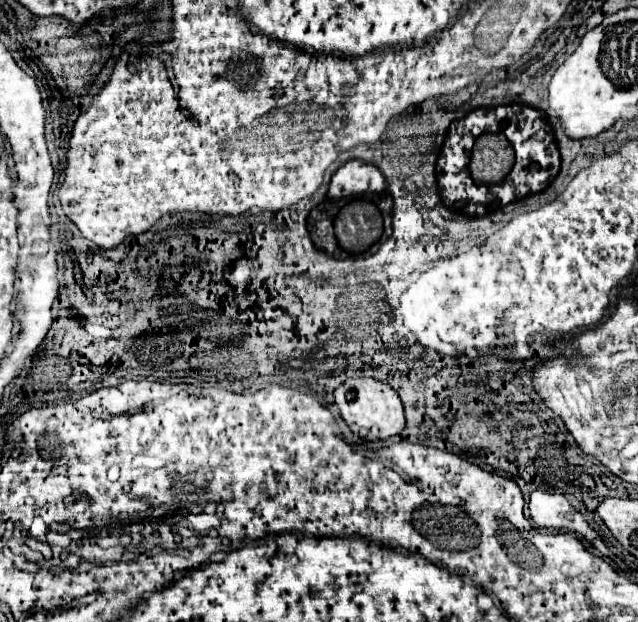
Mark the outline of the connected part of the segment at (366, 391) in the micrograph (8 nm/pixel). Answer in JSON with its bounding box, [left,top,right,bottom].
[335,379,405,441]

